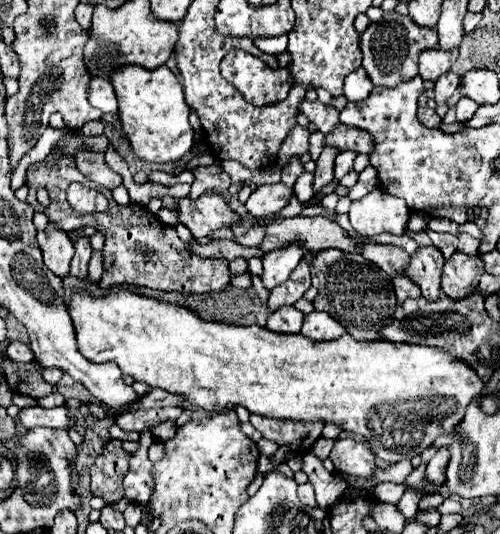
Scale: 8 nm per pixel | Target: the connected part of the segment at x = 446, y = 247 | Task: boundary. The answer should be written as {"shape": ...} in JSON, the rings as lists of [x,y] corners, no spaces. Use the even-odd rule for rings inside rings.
{"shape":[[[426,231],[432,239],[432,243],[442,251],[442,255],[448,259],[454,251],[456,251],[456,243],[458,243],[458,237],[450,235],[450,233],[434,233],[434,231]]]}

